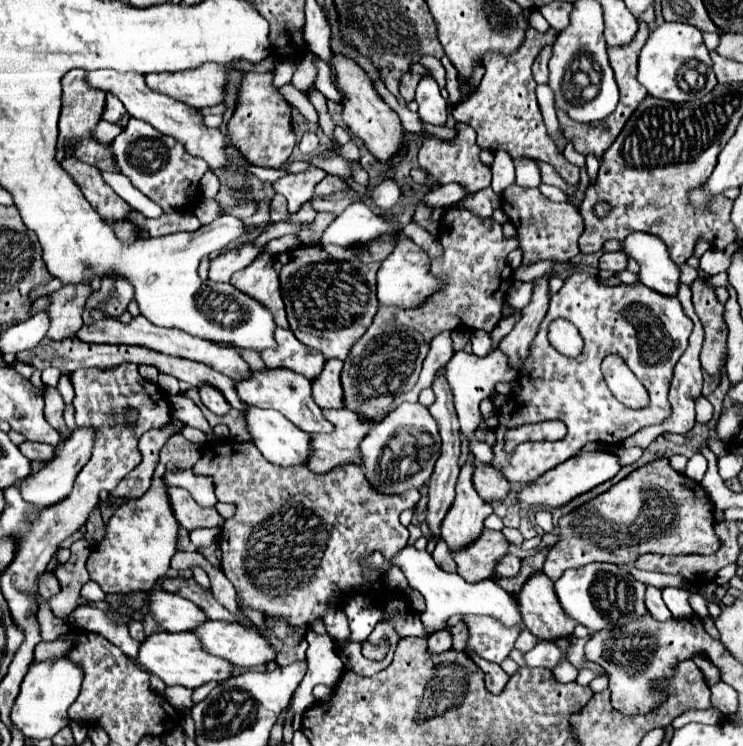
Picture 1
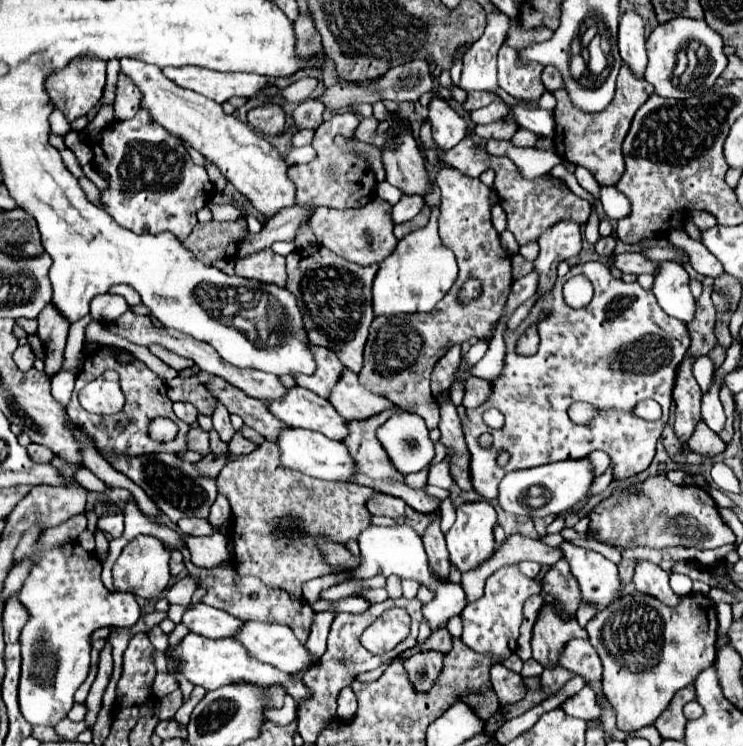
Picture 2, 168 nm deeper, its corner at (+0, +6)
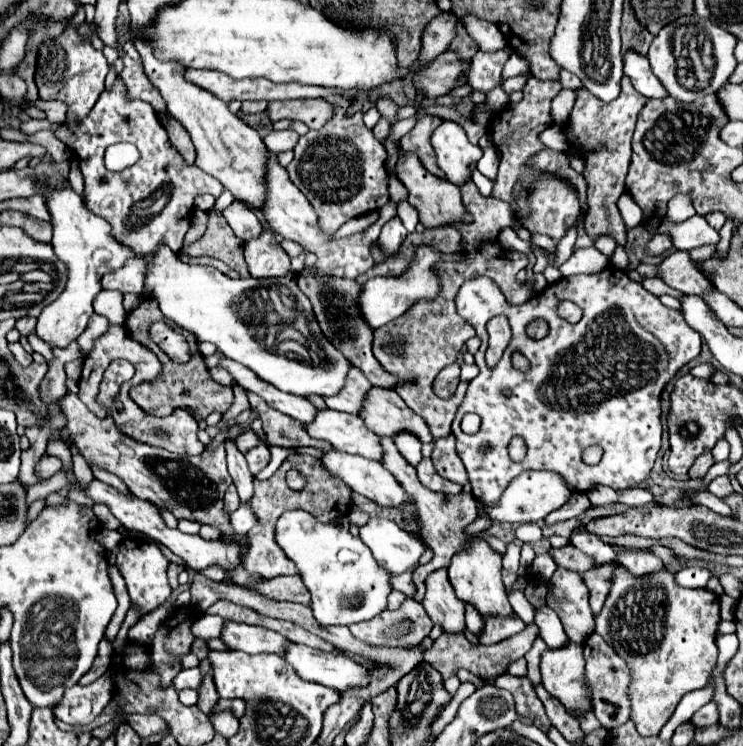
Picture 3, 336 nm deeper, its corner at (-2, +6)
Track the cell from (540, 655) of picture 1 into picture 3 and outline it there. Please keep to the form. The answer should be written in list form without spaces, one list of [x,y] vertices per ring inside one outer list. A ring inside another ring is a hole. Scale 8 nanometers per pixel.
[[[593,633],[591,637],[587,637],[587,641],[583,643],[583,649],[585,649],[585,661],[587,661],[587,667],[585,667],[587,685],[593,691],[595,717],[607,729],[613,729],[613,727],[619,727],[619,725],[627,723],[629,721],[629,713],[631,713],[631,701],[629,701],[631,669],[615,653],[615,649],[609,643],[605,643],[597,633]]]

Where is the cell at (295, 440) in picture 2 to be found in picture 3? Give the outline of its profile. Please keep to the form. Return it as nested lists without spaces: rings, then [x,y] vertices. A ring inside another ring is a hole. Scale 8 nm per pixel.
[[[327,451],[321,459],[321,463],[325,465],[325,469],[329,469],[331,473],[335,473],[335,477],[341,477],[355,493],[375,501],[377,505],[381,507],[391,507],[391,509],[397,509],[401,511],[401,519],[405,523],[405,531],[411,535],[411,537],[417,537],[421,539],[421,543],[427,547],[425,543],[425,537],[421,535],[421,525],[419,525],[419,517],[417,517],[417,511],[415,511],[415,501],[409,493],[405,493],[405,489],[397,483],[397,479],[379,463],[379,461],[371,461],[371,459],[365,459],[365,457],[355,457],[355,455],[347,455],[347,453],[339,453],[339,451]]]

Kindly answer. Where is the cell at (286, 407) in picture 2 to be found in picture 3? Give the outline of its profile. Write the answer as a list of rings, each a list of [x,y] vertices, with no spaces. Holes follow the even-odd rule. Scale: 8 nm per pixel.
[[[333,409],[319,411],[315,423],[307,425],[307,431],[315,439],[329,441],[337,451],[361,455],[375,461],[383,459],[379,435],[369,431],[361,417],[351,417],[349,413],[339,413]]]

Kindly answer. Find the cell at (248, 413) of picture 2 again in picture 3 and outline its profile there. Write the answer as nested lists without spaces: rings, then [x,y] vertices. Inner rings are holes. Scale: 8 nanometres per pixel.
[[[247,393],[247,395],[249,395],[249,401],[251,401],[251,409],[255,409],[255,413],[259,413],[259,419],[263,421],[263,431],[267,435],[269,445],[281,445],[281,447],[315,447],[315,449],[321,449],[321,451],[333,449],[331,443],[313,439],[307,433],[305,423],[295,421],[295,419],[279,413],[277,409],[269,407],[255,393]]]

